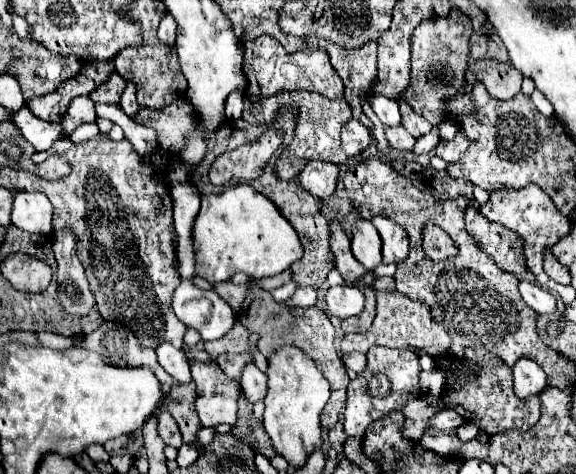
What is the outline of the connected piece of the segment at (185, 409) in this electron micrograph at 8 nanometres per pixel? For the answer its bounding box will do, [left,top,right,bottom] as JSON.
[164,382,202,442]

